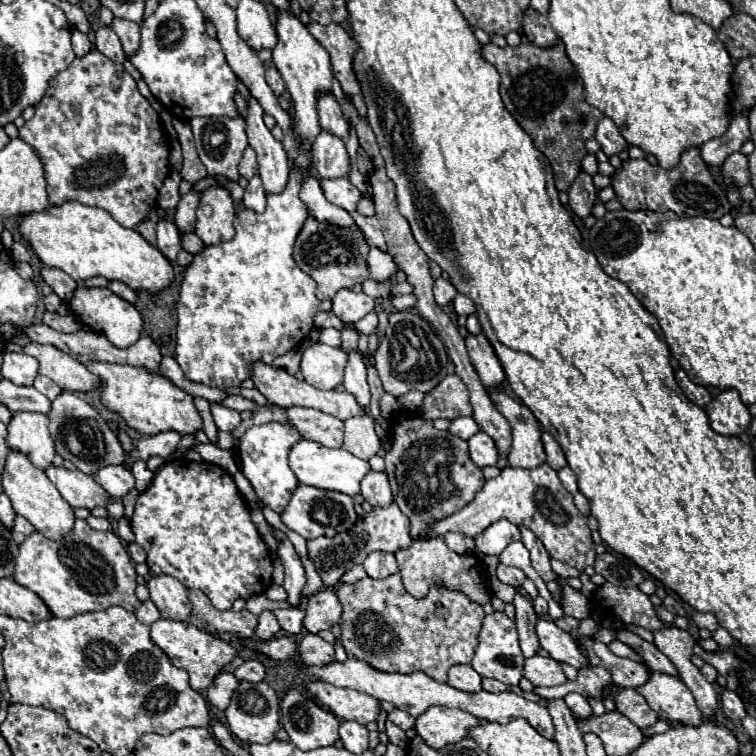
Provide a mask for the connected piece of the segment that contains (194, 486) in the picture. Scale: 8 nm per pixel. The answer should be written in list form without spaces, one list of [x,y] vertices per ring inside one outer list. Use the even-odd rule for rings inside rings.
[[[173,459],[165,463],[153,477],[153,483],[139,495],[135,513],[131,517],[135,541],[147,553],[147,565],[153,575],[171,575],[185,587],[201,589],[217,609],[231,609],[235,599],[249,599],[251,595],[265,593],[271,585],[273,563],[269,549],[255,529],[247,505],[237,491],[231,475],[223,469],[193,463],[187,459]]]

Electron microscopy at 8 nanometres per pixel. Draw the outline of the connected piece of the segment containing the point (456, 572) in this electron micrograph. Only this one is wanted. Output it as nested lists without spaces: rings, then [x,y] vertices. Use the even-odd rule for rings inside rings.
[[[417,539],[409,549],[395,553],[399,563],[399,573],[403,577],[403,585],[407,593],[413,597],[423,597],[429,587],[433,585],[445,585],[455,591],[463,591],[471,601],[483,605],[491,599],[487,587],[485,587],[485,565],[475,555],[457,555],[455,551],[447,549],[445,541],[439,539]]]

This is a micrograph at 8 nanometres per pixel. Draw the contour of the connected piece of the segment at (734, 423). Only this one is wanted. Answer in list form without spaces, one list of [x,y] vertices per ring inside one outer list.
[[[727,389],[719,393],[709,407],[705,407],[709,415],[711,429],[719,435],[741,435],[749,429],[751,415],[743,405],[739,393],[735,389]]]

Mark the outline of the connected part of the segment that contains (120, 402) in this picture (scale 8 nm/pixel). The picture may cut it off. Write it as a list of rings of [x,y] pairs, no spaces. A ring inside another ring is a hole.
[[[87,363],[87,369],[101,381],[101,403],[141,435],[155,435],[161,431],[179,431],[187,435],[201,429],[201,417],[193,405],[193,397],[173,385],[167,377],[115,363]]]

